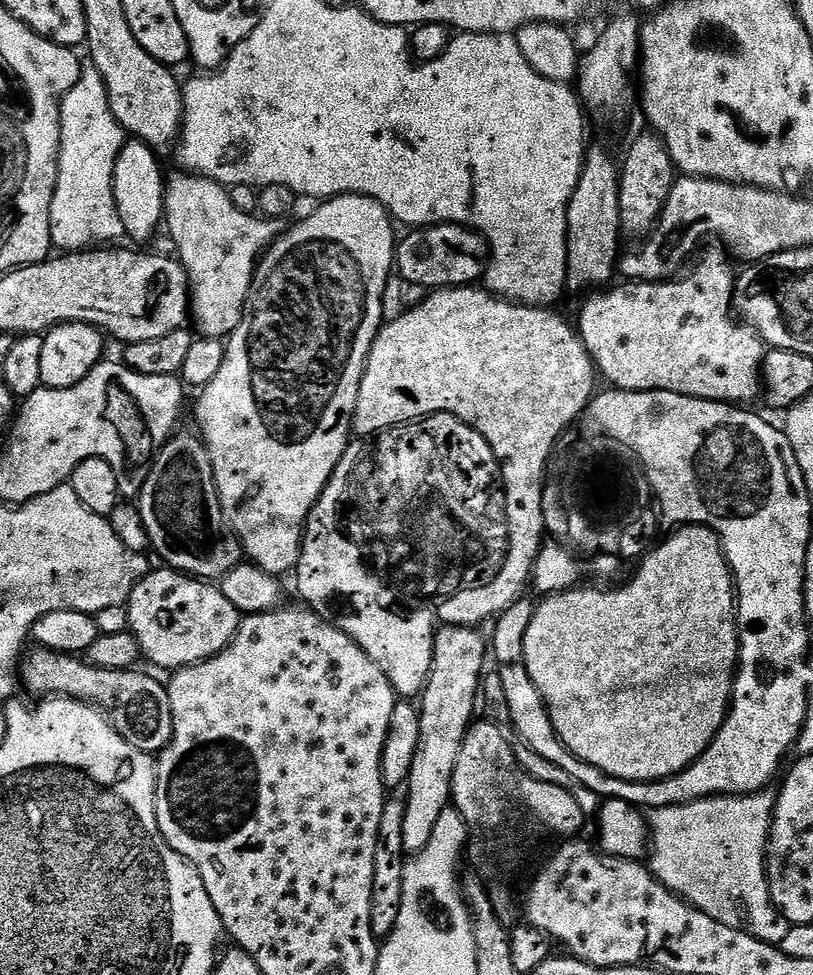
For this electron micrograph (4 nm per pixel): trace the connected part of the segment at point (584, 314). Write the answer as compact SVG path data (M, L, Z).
M712 247L716 248L710 249L704 257L701 255L691 265L692 272L685 271L656 284L620 282L620 285L617 283L593 291L589 295L592 297L581 306L580 341L584 343L597 373L603 379L605 376L613 389L622 392L673 392L699 400L719 400L733 406L751 405L748 403L756 395L761 395L766 345L758 332L734 319L732 292L736 288L737 273L732 272L729 253L723 247Z

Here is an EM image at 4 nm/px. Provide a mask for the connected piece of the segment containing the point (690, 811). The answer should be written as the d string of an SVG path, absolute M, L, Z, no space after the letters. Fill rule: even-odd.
M761 790L746 796L703 796L701 800L695 800L689 804L675 804L674 806L655 809L650 816L650 857L652 856L650 867L653 876L661 884L667 886L677 896L687 900L693 908L701 908L703 912L710 914L710 918L714 918L731 928L744 928L746 925L747 932L754 938L767 944L779 946L786 938L790 925L787 920L778 915L768 893L766 857L768 855L768 832L772 829L772 813L774 811L774 796L773 793L770 794L769 792L768 790Z

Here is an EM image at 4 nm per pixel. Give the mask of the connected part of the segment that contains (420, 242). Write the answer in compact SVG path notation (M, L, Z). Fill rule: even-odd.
M429 224L409 231L409 236L399 241L394 253L395 271L413 288L439 290L441 288L462 288L472 286L483 277L488 266L490 249L479 232L464 227L463 224Z

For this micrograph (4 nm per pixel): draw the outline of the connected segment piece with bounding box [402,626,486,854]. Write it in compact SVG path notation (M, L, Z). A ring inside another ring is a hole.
M441 627L434 640L434 654L432 655L432 673L428 676L428 683L424 685L422 695L418 700L420 709L420 737L418 750L414 750L414 764L410 766L406 793L408 800L403 801L404 817L402 818L402 842L404 851L408 854L421 852L430 842L430 834L434 834L434 825L438 822L442 810L450 806L452 799L452 779L454 766L458 762L458 754L464 745L468 729L474 723L474 696L482 689L482 677L485 675L484 652L486 656L486 640L475 628Z

